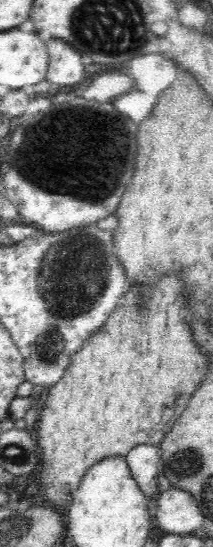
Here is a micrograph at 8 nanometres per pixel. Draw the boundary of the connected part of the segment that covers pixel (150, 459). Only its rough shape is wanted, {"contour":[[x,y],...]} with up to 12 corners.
{"contour":[[140,444],[125,456],[146,499],[158,499],[159,446]]}

